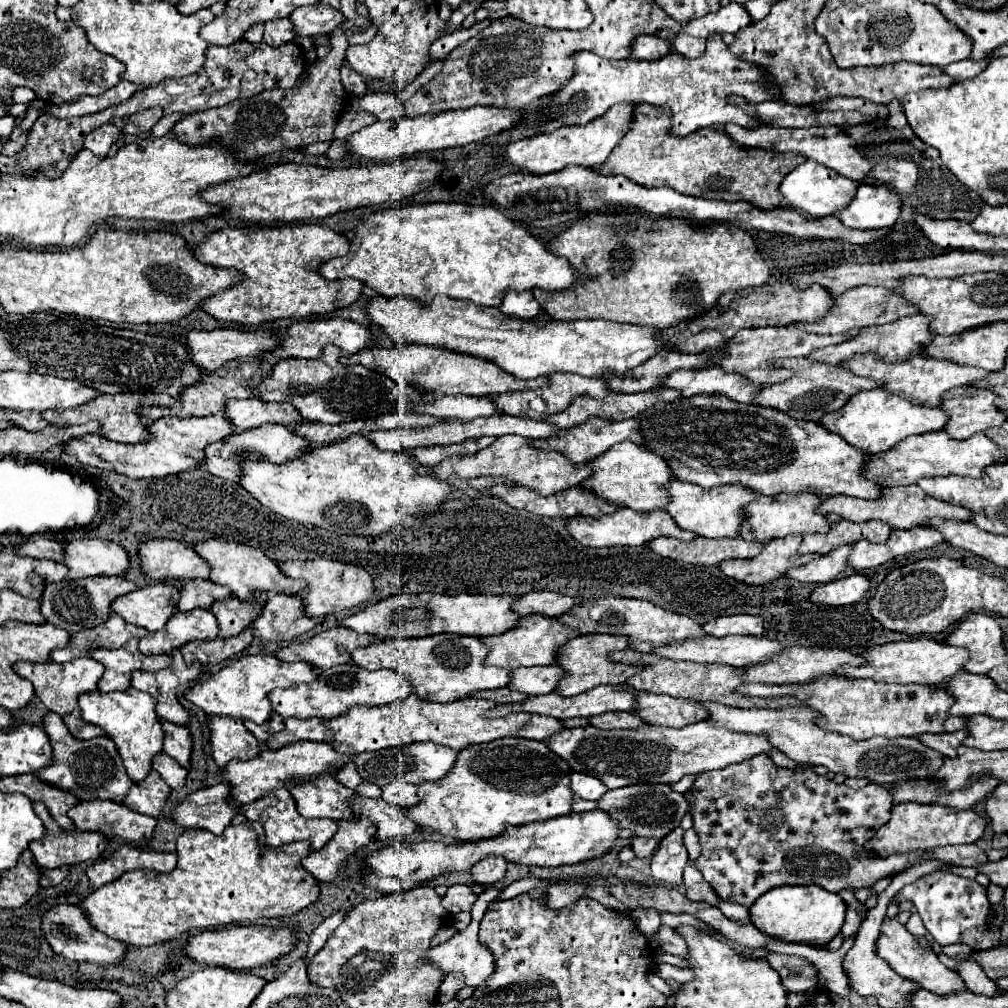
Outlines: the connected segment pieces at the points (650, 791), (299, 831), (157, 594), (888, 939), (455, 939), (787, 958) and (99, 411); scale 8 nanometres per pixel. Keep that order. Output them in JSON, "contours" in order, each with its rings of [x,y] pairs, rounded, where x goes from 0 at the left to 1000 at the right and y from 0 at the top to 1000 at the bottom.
{"contours":[[[[630,777],[616,783],[602,785],[594,795],[592,803],[600,805],[606,813],[614,816],[616,822],[624,822],[630,830],[648,830],[658,832],[668,824],[668,820],[674,820],[676,813],[680,811],[682,803],[678,803],[678,789],[666,785],[664,779],[646,779],[646,777]]],[[[283,781],[275,783],[275,785],[267,785],[267,789],[247,797],[247,799],[239,799],[237,807],[243,809],[247,814],[257,814],[263,822],[263,830],[265,830],[265,838],[267,840],[277,840],[281,836],[289,836],[295,832],[305,832],[309,836],[309,842],[318,842],[328,830],[332,820],[332,814],[328,813],[303,813],[295,807],[291,791],[287,789],[287,785]]],[[[154,578],[116,592],[110,598],[110,606],[120,610],[126,618],[146,626],[158,626],[174,606],[170,596],[176,596],[176,582],[170,582],[170,578]]],[[[890,910],[888,912],[878,912],[878,916],[874,918],[874,930],[868,936],[868,943],[870,943],[870,947],[876,953],[880,953],[884,957],[886,963],[890,963],[892,967],[896,967],[896,969],[912,975],[914,979],[918,979],[918,981],[922,981],[926,985],[941,985],[941,983],[955,983],[957,981],[955,971],[947,963],[939,961],[930,951],[930,947],[926,945],[926,941],[914,939],[912,934],[898,922],[898,918],[894,918],[890,914]]],[[[484,880],[478,885],[480,887],[474,889],[466,904],[468,910],[467,916],[461,924],[455,924],[445,934],[436,936],[434,939],[428,939],[420,947],[422,953],[426,953],[428,957],[432,957],[438,963],[439,971],[443,971],[445,965],[457,965],[461,969],[461,979],[473,979],[473,977],[477,977],[479,973],[483,973],[489,967],[489,947],[485,947],[483,939],[477,939],[477,936],[474,933],[474,924],[475,915],[479,911],[480,905],[483,903],[485,897],[492,894],[494,890],[494,883],[491,880]]],[[[763,945],[759,949],[763,957],[775,967],[777,977],[785,985],[799,985],[801,981],[811,977],[811,959],[793,947],[777,947]]],[[[98,390],[94,396],[90,396],[88,400],[80,404],[64,406],[64,408],[43,408],[41,414],[51,422],[80,422],[84,418],[94,416],[100,422],[100,432],[104,432],[106,436],[118,438],[118,439],[138,439],[148,434],[148,430],[144,428],[144,420],[136,412],[136,406],[140,402],[138,394],[140,394],[138,390],[114,390],[114,392]]]]}

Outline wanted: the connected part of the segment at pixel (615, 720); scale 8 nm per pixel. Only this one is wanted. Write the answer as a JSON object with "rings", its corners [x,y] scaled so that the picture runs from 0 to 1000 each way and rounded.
{"rings":[[[604,705],[598,709],[588,709],[588,711],[582,711],[582,715],[584,719],[594,723],[628,723],[628,721],[640,719],[636,717],[636,713],[632,713],[632,709],[620,707],[620,705]]]}

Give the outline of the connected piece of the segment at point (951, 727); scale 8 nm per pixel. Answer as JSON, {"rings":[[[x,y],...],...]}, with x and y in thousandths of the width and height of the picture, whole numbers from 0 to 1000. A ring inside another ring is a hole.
{"rings":[[[941,710],[937,716],[937,726],[944,727],[950,724],[954,724],[959,720],[959,711],[957,710]]]}

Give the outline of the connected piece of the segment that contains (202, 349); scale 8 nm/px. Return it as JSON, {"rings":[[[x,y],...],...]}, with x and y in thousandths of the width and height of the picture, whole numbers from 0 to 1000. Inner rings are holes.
{"rings":[[[211,326],[211,328],[188,328],[184,332],[184,340],[189,358],[203,366],[203,368],[213,368],[215,364],[219,364],[223,358],[229,356],[239,356],[239,354],[255,354],[263,348],[269,348],[271,344],[275,344],[277,334],[271,328],[263,328],[263,326],[253,326],[253,328],[237,328],[237,326]]]}

